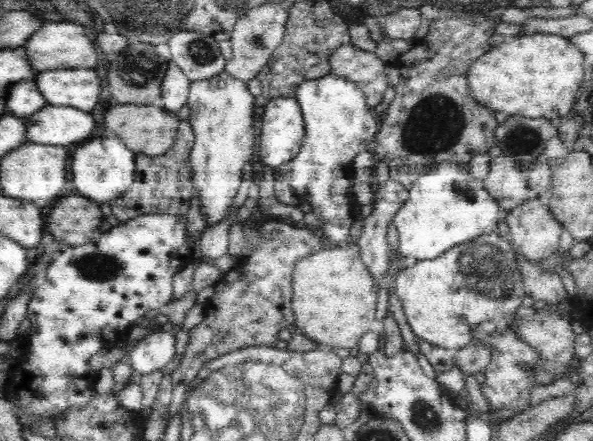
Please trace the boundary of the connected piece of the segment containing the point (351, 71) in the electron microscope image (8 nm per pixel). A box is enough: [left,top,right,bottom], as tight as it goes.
[329,44,388,108]

